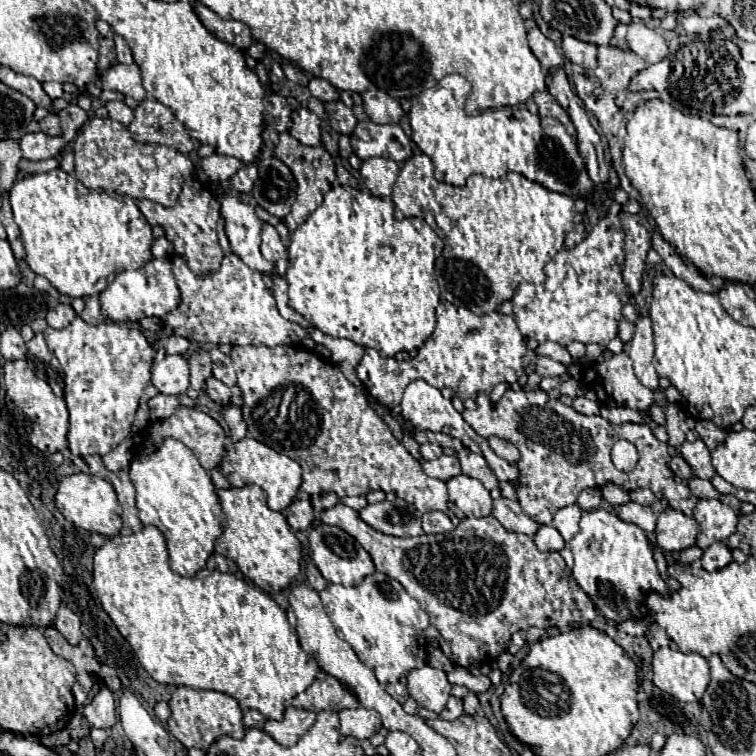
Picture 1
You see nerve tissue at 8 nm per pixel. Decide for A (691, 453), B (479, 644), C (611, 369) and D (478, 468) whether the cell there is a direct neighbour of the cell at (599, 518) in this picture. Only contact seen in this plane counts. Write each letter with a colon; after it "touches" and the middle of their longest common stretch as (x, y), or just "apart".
A: apart
B: touches (583, 590)
C: apart
D: apart

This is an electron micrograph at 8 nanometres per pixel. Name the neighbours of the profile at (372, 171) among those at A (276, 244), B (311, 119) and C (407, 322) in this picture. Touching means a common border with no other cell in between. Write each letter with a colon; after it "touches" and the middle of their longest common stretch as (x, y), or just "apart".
A: apart
B: apart
C: touches (380, 197)

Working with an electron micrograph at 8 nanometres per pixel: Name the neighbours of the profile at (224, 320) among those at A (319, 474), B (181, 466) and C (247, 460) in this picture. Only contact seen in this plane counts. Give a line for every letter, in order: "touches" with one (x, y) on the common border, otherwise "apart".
A: touches (267, 345)
B: apart
C: apart

